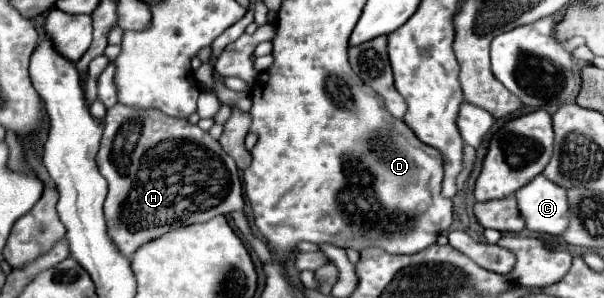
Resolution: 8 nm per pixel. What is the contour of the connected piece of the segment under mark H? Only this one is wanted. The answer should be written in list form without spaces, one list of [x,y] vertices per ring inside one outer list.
[[[120,102],[108,108],[96,164],[100,174],[108,180],[108,198],[104,202],[108,234],[126,258],[130,258],[142,244],[148,244],[166,232],[208,222],[214,216],[228,216],[244,208],[242,184],[236,164],[222,150],[222,146],[208,132],[200,130],[188,120],[166,116],[156,108],[140,110]]]

